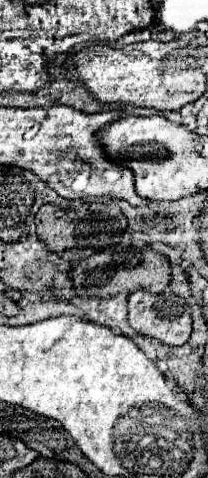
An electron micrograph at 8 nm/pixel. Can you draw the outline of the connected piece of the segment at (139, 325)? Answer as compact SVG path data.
M139 289L129 295L129 325L141 335L155 337L167 345L185 345L191 335L191 307L187 301L173 293L151 293L149 289Z

